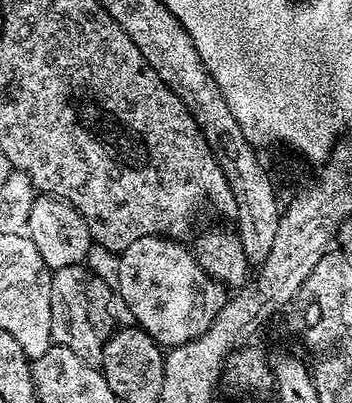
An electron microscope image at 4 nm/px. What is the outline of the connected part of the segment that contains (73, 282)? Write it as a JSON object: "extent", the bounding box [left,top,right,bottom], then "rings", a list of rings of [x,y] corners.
{"extent":[49,265,113,367],"rings":[[[80,265],[78,267],[66,267],[60,271],[54,272],[51,276],[51,288],[49,289],[49,305],[51,306],[51,338],[56,344],[65,349],[69,349],[69,353],[73,353],[73,357],[79,357],[85,365],[90,367],[99,367],[103,361],[103,346],[106,345],[107,340],[111,338],[113,334],[113,326],[111,327],[111,299],[109,296],[108,288],[104,287],[102,281],[96,279],[91,274],[90,270],[86,266]]]}

